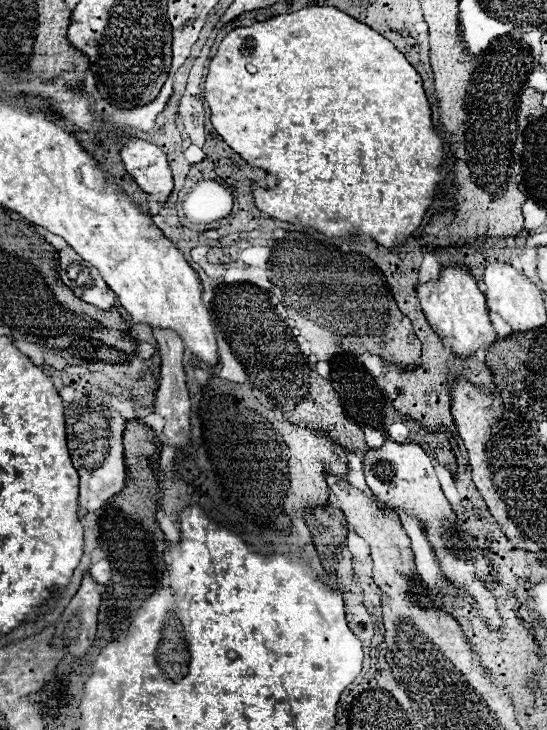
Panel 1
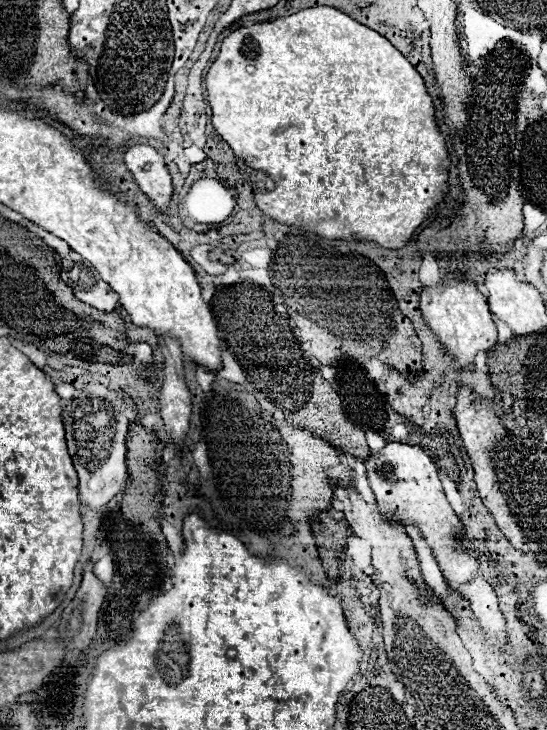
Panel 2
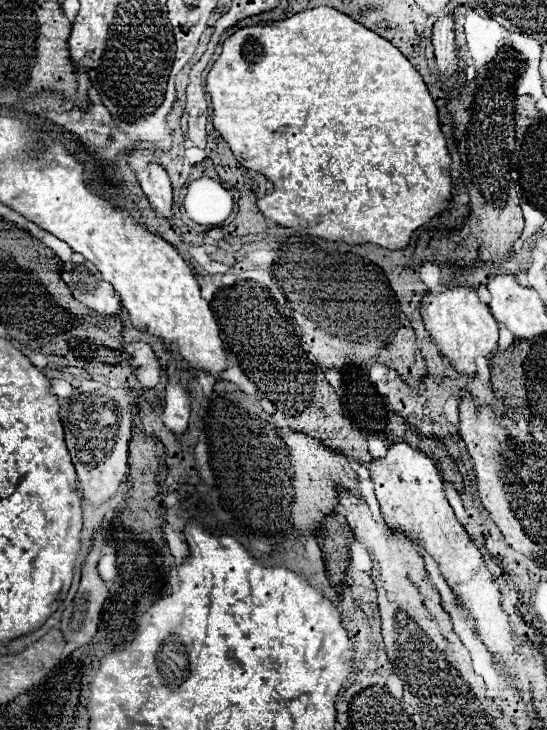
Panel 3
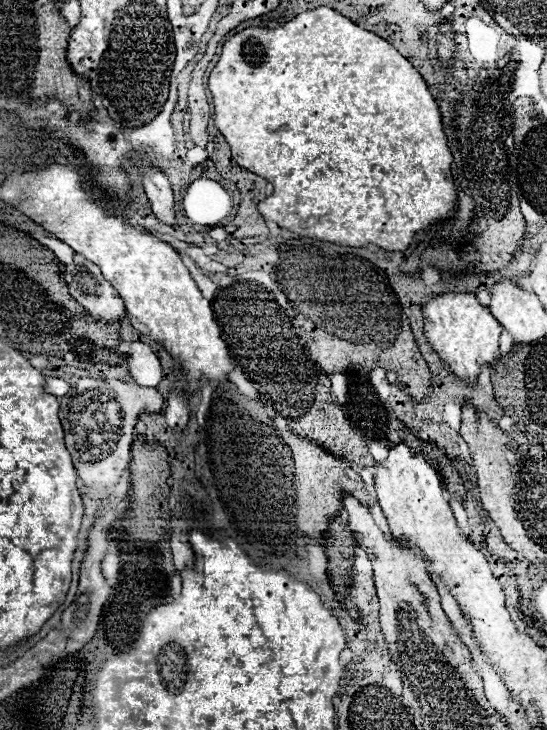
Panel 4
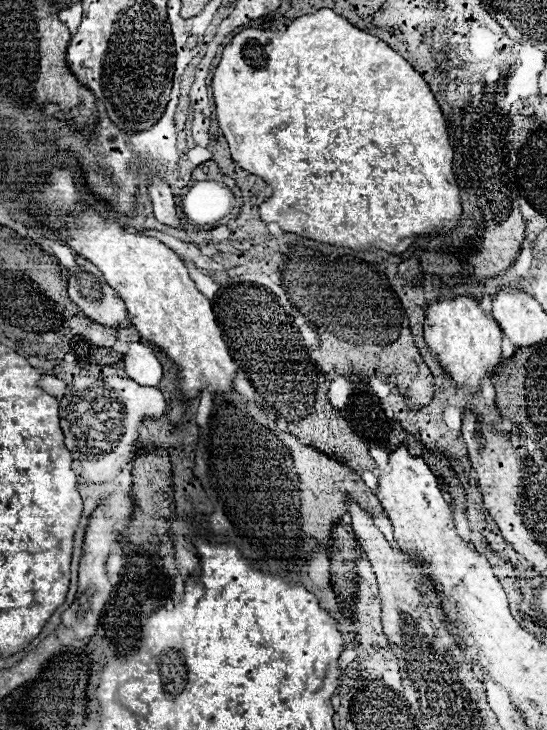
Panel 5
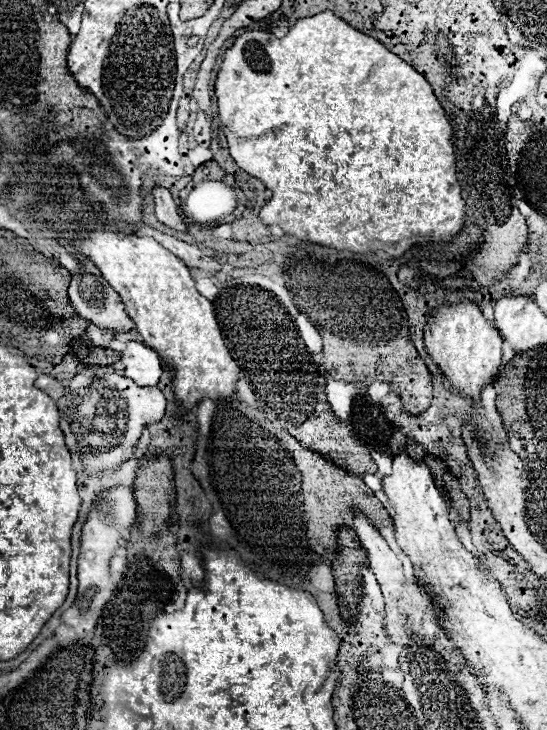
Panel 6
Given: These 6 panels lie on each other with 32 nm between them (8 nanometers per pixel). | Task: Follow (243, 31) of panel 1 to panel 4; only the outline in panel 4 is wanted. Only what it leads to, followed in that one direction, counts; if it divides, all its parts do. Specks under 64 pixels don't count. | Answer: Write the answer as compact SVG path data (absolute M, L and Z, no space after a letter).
M320 6L316 10L308 10L294 16L292 20L280 24L278 28L246 28L236 32L228 42L224 42L220 60L208 78L208 88L212 92L212 102L214 102L214 124L230 144L234 160L242 168L256 172L264 176L268 182L272 182L274 188L272 196L266 196L264 200L258 202L258 210L268 222L284 222L280 228L292 230L300 236L318 238L324 242L334 242L334 244L344 244L354 248L376 244L384 250L406 250L416 232L428 228L438 218L444 220L454 216L456 186L450 172L452 152L448 148L448 140L442 130L438 104L434 102L424 78L392 44L360 28L340 12L328 6Z

